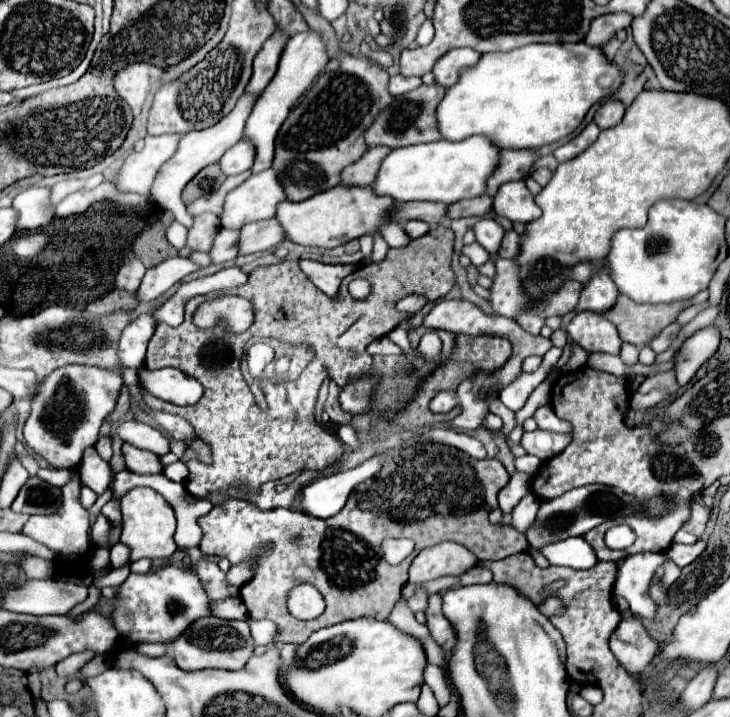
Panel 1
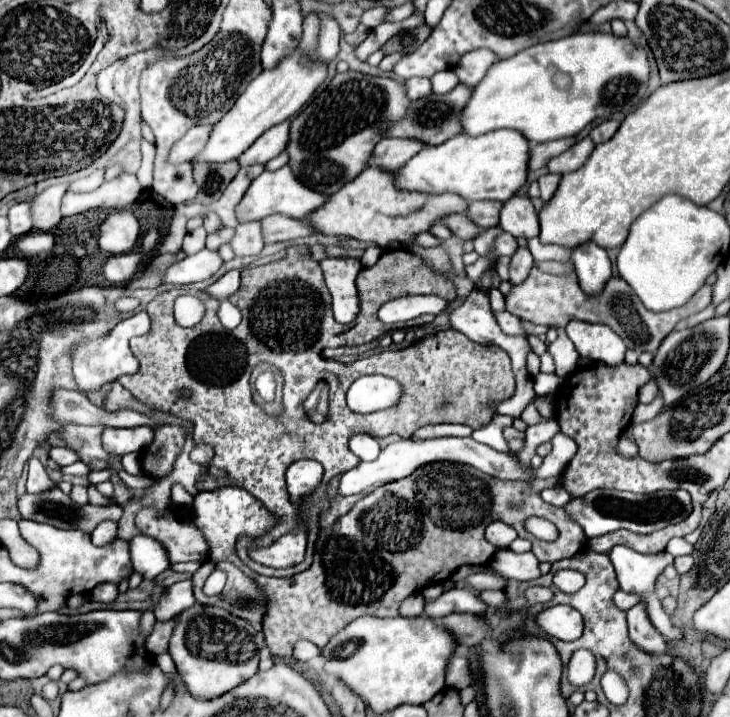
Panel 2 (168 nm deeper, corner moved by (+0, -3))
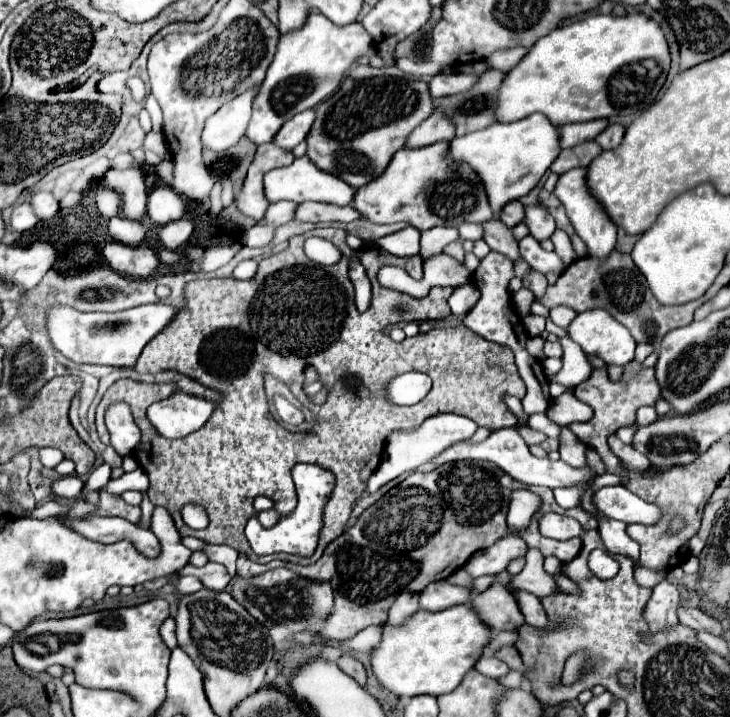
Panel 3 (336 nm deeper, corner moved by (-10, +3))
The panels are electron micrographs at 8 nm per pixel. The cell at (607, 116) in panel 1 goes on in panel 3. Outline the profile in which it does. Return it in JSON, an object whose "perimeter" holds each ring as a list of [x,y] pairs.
{"perimeter":[[[609,124],[607,130],[603,130],[603,132],[595,138],[595,142],[597,142],[603,150],[613,150],[613,148],[617,148],[617,146],[621,144],[623,134],[625,134],[625,128],[623,128],[623,126],[619,126],[619,124]]]}

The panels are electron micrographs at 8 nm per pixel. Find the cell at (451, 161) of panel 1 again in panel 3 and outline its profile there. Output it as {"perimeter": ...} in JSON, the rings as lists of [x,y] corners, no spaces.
{"perimeter":[[[531,114],[517,122],[497,122],[491,128],[467,134],[463,138],[453,138],[449,156],[455,162],[471,164],[471,168],[475,168],[481,174],[485,188],[497,190],[491,192],[489,204],[493,210],[493,218],[499,220],[499,212],[503,210],[503,206],[511,200],[519,200],[531,188],[535,188],[535,184],[547,172],[549,164],[553,164],[553,160],[559,156],[559,152],[559,128],[553,126],[547,120],[547,116]]]}

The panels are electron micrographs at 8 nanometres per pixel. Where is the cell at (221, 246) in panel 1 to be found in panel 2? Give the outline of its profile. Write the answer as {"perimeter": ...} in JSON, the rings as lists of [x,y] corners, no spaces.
{"perimeter":[[[259,222],[237,224],[235,236],[229,240],[229,246],[233,248],[235,256],[257,256],[263,250],[261,224]]]}

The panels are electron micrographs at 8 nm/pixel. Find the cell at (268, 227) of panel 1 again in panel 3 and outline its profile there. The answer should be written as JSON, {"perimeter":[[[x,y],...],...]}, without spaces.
{"perimeter":[[[303,202],[297,208],[297,222],[353,222],[361,214],[353,206],[337,206],[325,202]]]}

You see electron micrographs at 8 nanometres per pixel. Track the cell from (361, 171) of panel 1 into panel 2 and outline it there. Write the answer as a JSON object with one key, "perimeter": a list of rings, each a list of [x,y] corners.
{"perimeter":[[[379,140],[367,166],[381,168],[385,172],[397,172],[411,156],[421,150],[421,142],[405,142],[405,140]]]}

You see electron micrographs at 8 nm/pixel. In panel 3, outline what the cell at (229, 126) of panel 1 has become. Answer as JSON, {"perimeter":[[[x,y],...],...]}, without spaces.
{"perimeter":[[[321,12],[307,16],[305,24],[297,30],[281,34],[277,54],[261,84],[259,96],[253,104],[253,116],[247,128],[247,138],[255,144],[271,142],[283,122],[291,116],[315,108],[335,94],[345,72],[361,56],[373,56],[373,40],[359,22],[337,26]]]}

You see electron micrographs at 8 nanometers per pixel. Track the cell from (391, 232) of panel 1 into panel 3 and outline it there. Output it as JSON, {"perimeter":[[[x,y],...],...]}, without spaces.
{"perimeter":[[[431,228],[421,233],[420,255],[426,260],[442,252],[449,242],[459,240],[459,232],[455,228]]]}

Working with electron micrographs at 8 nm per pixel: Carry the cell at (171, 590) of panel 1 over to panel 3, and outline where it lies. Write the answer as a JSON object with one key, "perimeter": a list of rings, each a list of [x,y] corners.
{"perimeter":[[[183,576],[183,578],[179,578],[179,582],[175,584],[175,590],[179,592],[179,594],[193,594],[193,592],[199,592],[203,586],[201,586],[201,582],[195,578],[195,576]]]}

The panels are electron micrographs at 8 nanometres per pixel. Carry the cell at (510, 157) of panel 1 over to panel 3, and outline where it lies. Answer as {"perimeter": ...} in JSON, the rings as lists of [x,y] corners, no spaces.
{"perimeter":[[[591,120],[583,124],[565,124],[561,128],[561,148],[573,148],[575,144],[595,140],[609,126],[609,120]]]}

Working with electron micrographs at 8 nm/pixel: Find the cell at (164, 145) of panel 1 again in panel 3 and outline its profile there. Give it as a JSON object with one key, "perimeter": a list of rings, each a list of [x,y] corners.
{"perimeter":[[[259,84],[243,92],[241,96],[235,96],[227,104],[223,104],[205,124],[203,130],[203,146],[221,152],[231,146],[235,146],[247,130],[249,118],[251,118],[251,106],[257,96]]]}

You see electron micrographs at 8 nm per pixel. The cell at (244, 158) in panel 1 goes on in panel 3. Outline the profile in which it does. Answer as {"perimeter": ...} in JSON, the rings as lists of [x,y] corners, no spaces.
{"perimeter":[[[307,110],[307,112],[299,112],[295,114],[291,120],[287,120],[281,130],[277,132],[277,136],[273,138],[273,142],[285,150],[293,150],[299,142],[305,140],[305,136],[309,134],[313,122],[315,122],[315,110]]]}

